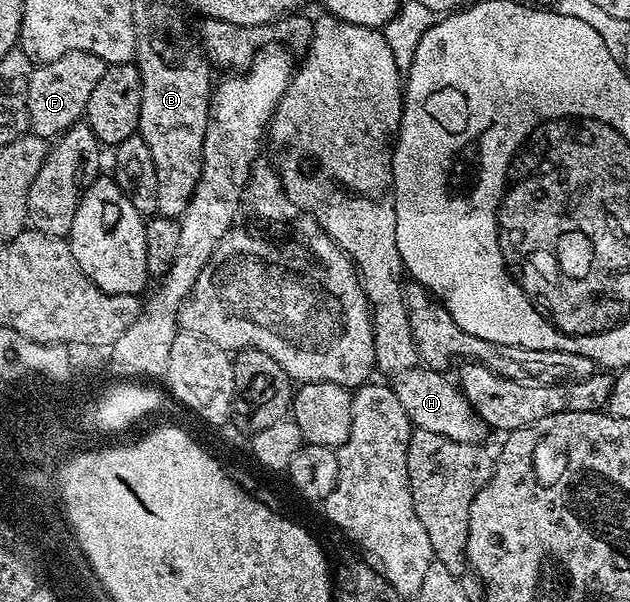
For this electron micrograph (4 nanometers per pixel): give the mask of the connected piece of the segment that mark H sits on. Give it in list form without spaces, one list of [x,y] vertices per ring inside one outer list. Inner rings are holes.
[[[419,365],[406,372],[395,375],[394,389],[398,396],[398,404],[406,408],[406,416],[413,427],[426,432],[438,432],[438,436],[446,436],[459,442],[483,443],[486,427],[476,414],[476,409],[466,400],[459,385],[444,379],[445,375],[438,370],[421,368]]]

